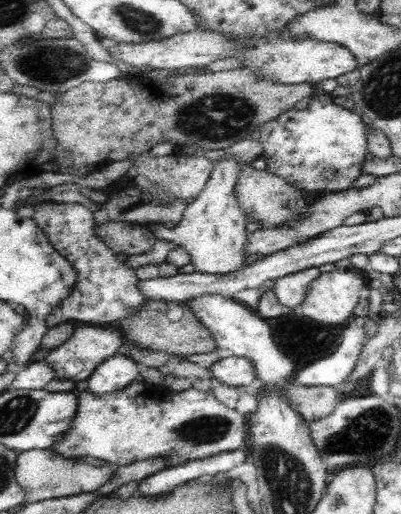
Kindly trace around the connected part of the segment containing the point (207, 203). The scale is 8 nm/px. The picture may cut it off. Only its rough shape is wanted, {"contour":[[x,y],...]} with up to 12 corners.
{"contour":[[222,159],[175,227],[157,240],[190,254],[192,270],[245,268],[248,218],[234,191],[240,168]]}

